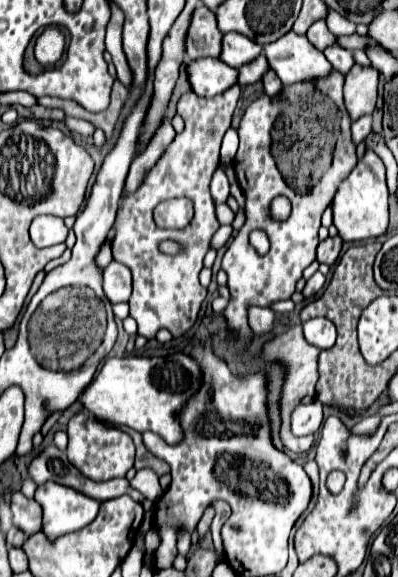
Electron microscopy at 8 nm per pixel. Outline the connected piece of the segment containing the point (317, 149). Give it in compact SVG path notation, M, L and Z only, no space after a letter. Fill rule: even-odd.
M336 44L324 48L324 56L332 64L332 68L336 68L326 76L326 86L322 86L322 90L326 88L326 96L316 88L318 80L284 86L276 94L276 98L268 94L256 98L246 108L242 122L238 126L240 148L234 158L234 170L238 184L246 194L246 222L222 258L222 270L228 274L228 288L232 294L232 300L226 308L226 318L230 328L238 336L236 342L232 342L234 348L244 348L246 340L252 336L246 318L248 306L270 306L272 302L290 298L292 292L296 290L296 282L302 278L302 270L310 266L312 260L316 258L316 246L320 242L318 240L320 218L324 210L330 206L338 184L348 176L348 172L352 172L358 160L356 146L350 134L352 120L346 114L342 100L344 74L348 72L348 68L352 68L354 58L350 50L344 50ZM276 196L286 196L292 204L292 214L284 222L274 220L270 214L270 202ZM252 230L264 230L268 234L270 250L266 256L258 256L258 252L254 252L254 248L250 246L248 236Z

